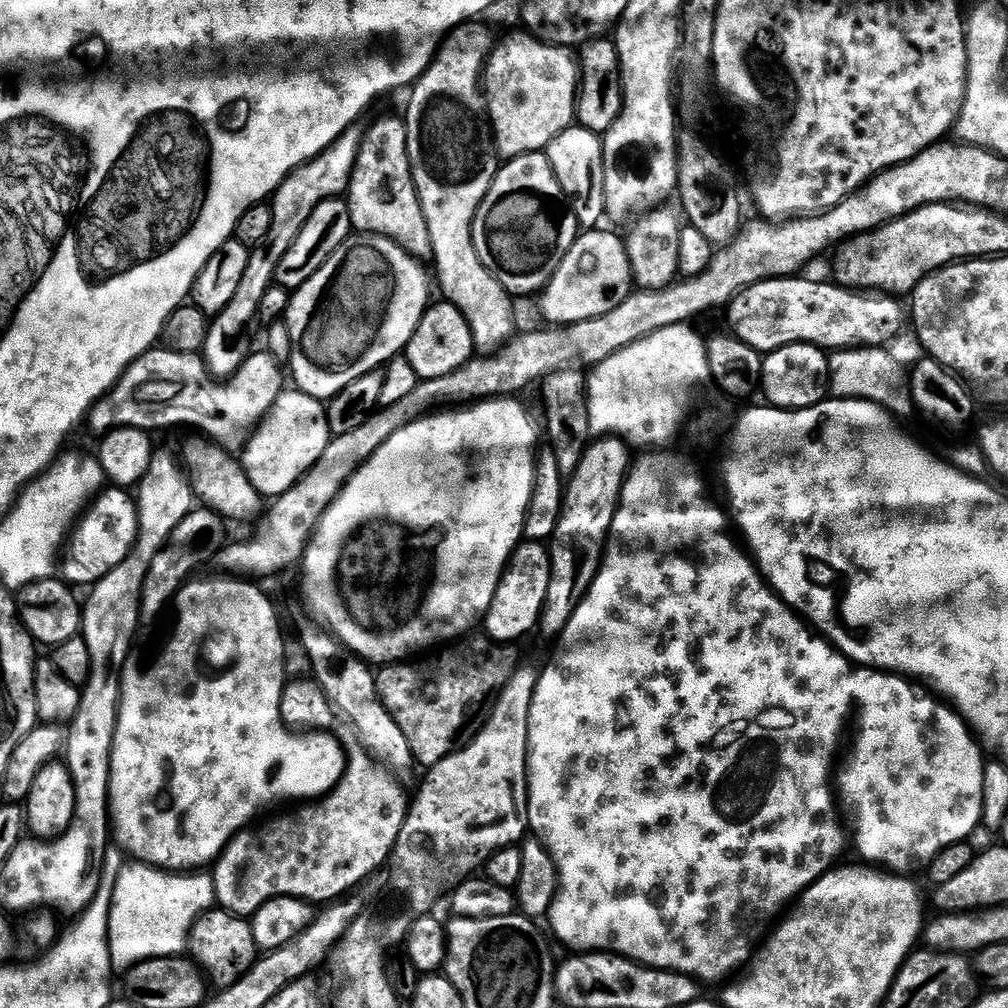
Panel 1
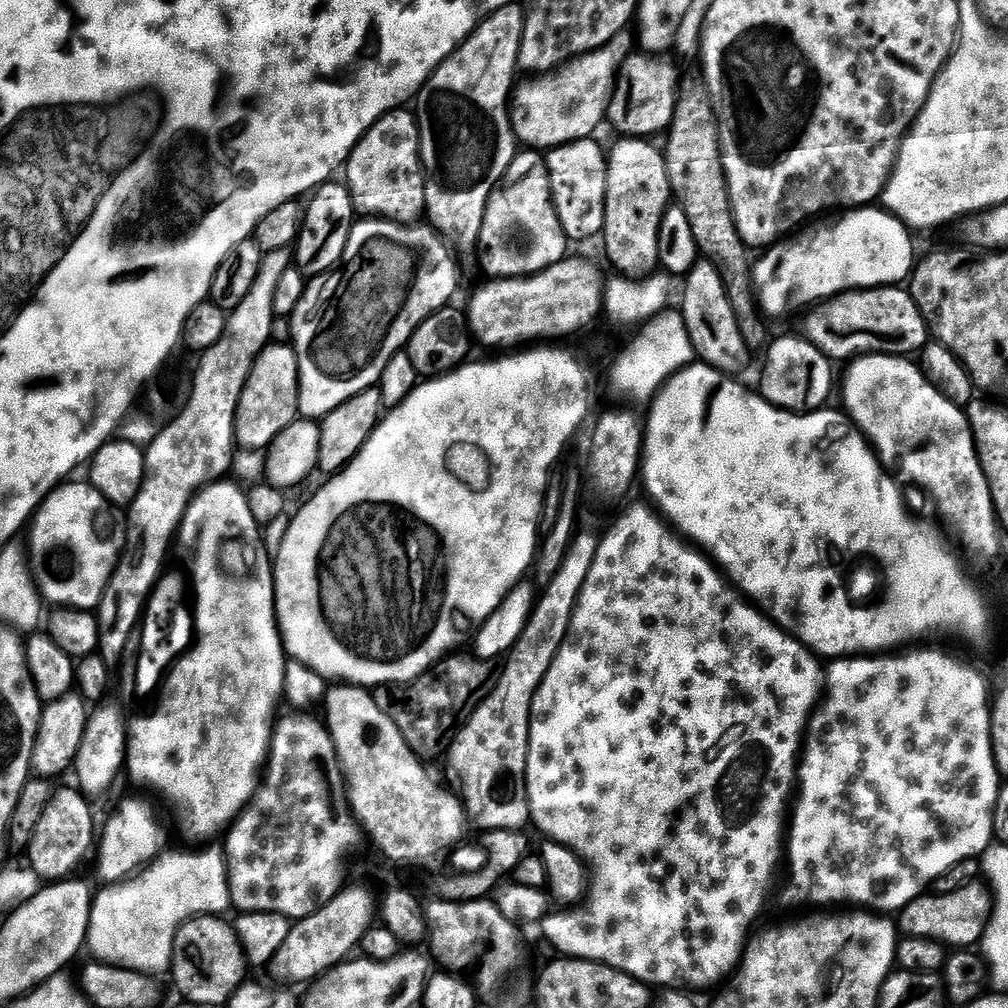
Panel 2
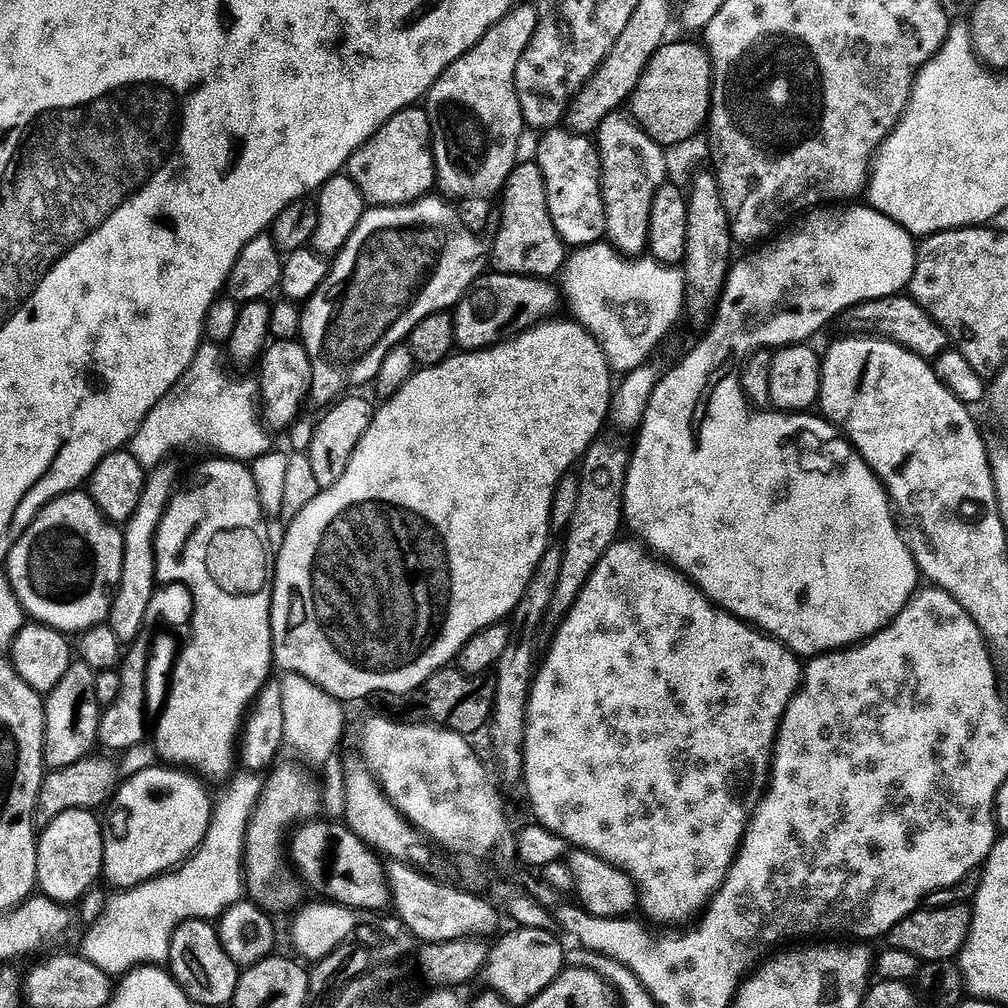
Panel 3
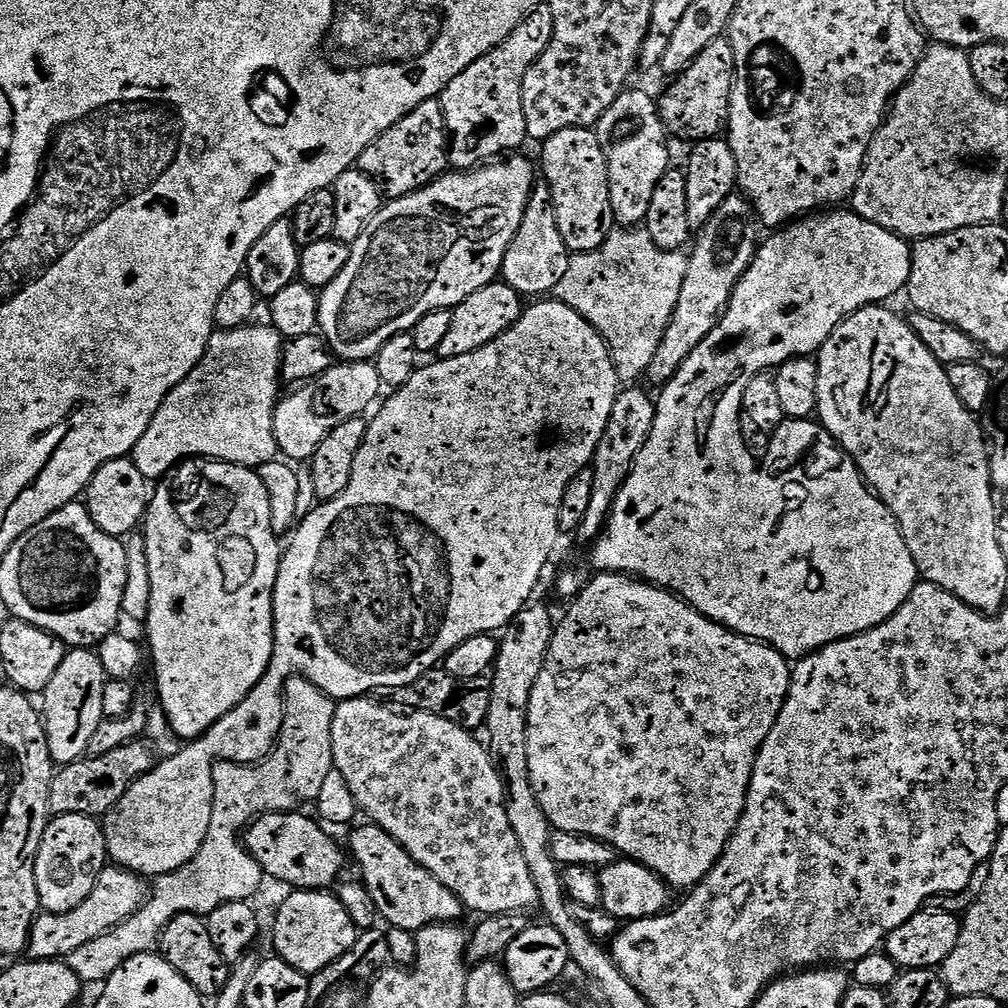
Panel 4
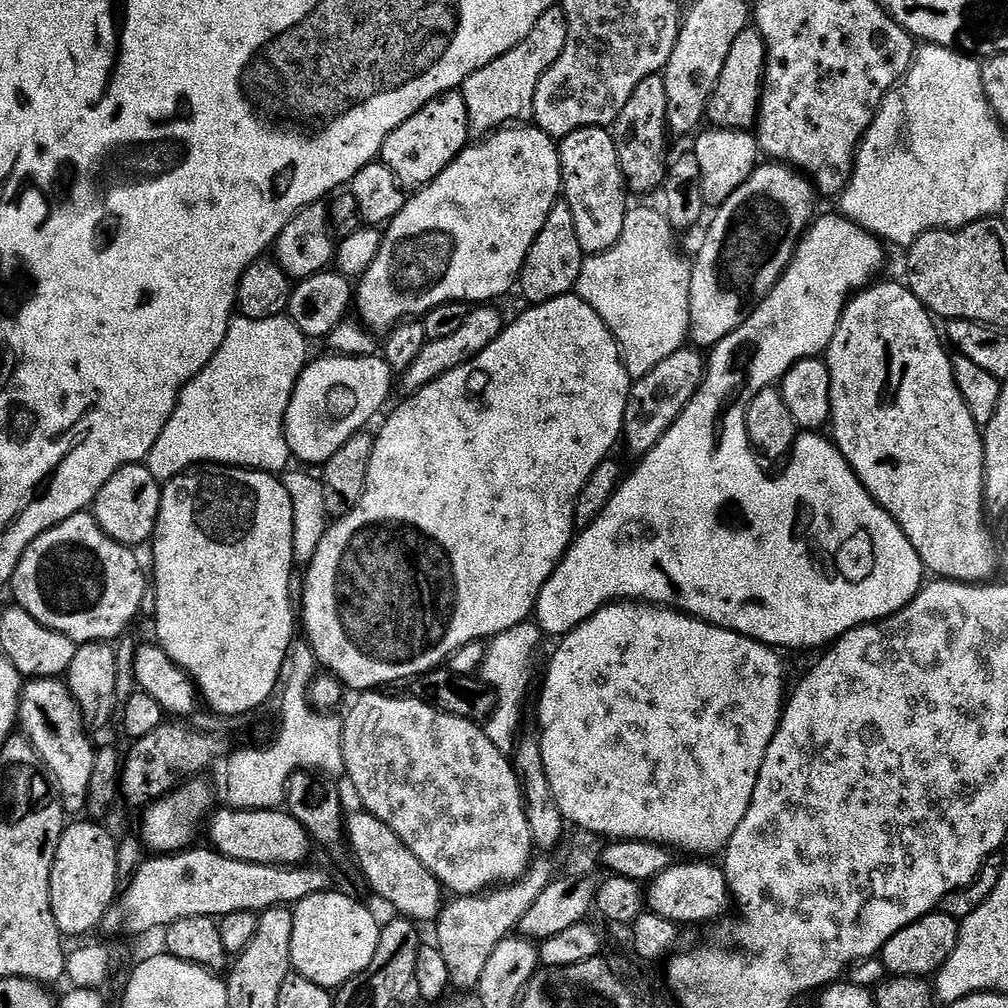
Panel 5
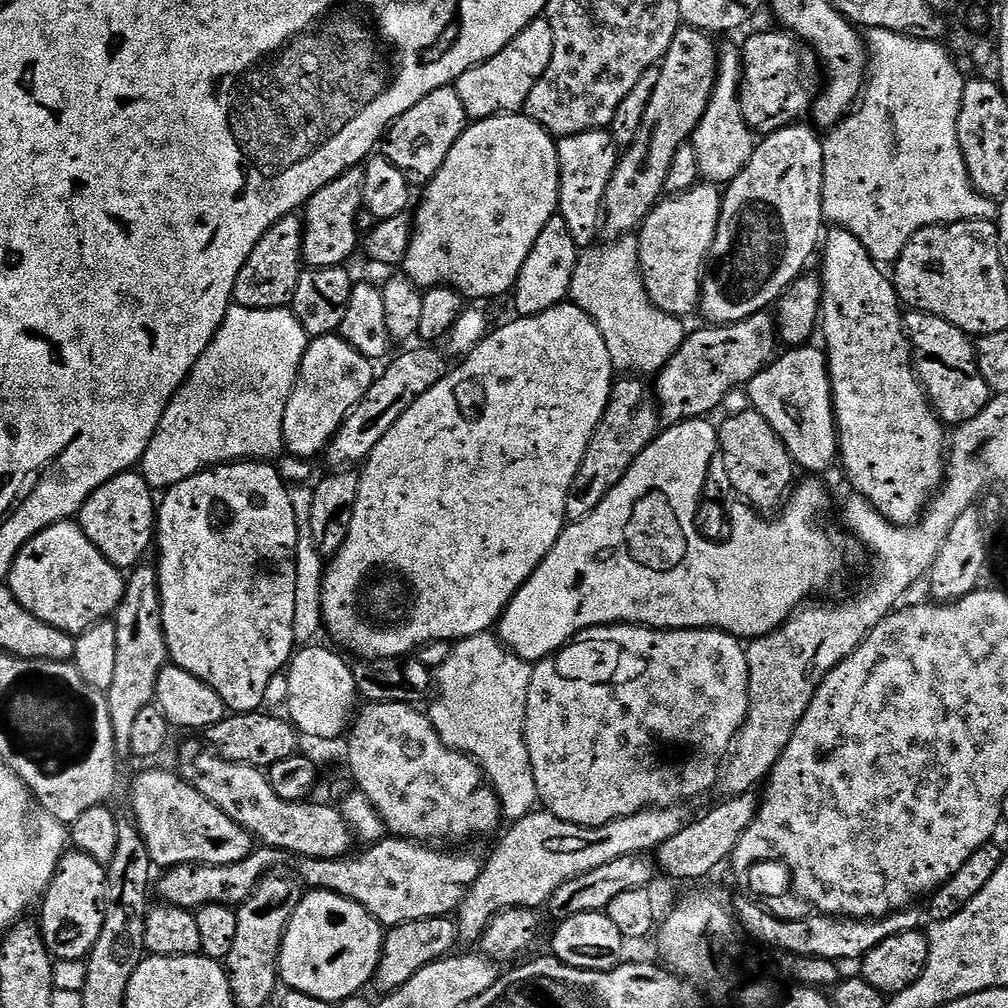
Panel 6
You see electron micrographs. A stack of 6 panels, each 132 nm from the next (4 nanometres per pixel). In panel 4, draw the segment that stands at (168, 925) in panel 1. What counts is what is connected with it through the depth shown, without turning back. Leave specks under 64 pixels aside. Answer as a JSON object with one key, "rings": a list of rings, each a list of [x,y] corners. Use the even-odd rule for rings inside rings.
{"rings":[[[228,844],[228,848],[224,848],[224,856],[220,856],[220,852],[212,852],[212,856],[208,856],[208,848],[202,845],[199,854],[186,866],[177,872],[155,877],[148,899],[130,919],[67,956],[68,966],[85,985],[99,985],[107,981],[114,970],[121,968],[130,958],[140,956],[143,952],[152,952],[157,947],[165,926],[176,916],[188,912],[192,916],[207,918],[223,904],[251,901],[251,896],[265,880],[262,866],[246,848]]]}

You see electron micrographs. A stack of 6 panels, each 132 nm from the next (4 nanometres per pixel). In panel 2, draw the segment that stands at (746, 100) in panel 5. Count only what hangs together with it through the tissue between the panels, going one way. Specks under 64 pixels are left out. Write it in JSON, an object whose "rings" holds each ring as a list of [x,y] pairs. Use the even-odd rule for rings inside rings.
{"rings":[[[636,50],[628,55],[620,66],[620,71],[616,78],[616,87],[612,94],[612,100],[608,104],[607,123],[612,123],[612,128],[624,138],[656,138],[661,134],[667,133],[674,118],[676,101],[678,99],[678,77],[664,58],[657,58],[652,54],[645,54],[643,51]]]}

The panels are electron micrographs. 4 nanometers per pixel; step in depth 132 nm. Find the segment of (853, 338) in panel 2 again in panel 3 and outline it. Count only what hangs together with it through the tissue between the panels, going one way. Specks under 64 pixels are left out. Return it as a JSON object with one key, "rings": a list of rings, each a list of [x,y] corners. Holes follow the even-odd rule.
{"rings":[[[908,294],[868,300],[849,308],[838,317],[839,324],[845,337],[889,340],[929,362],[950,348],[946,330],[942,330],[942,326],[938,326],[938,322],[934,322],[934,318],[930,318],[930,314],[926,314],[926,310],[922,310],[922,306],[918,306],[918,302]]]}

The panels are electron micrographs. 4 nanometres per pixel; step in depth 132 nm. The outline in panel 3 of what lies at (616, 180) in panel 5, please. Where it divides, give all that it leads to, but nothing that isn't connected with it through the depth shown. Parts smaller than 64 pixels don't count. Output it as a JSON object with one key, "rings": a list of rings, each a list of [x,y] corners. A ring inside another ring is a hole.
{"rings":[[[548,130],[541,136],[544,137],[534,160],[544,175],[554,230],[558,230],[565,245],[576,250],[601,243],[606,236],[606,214],[600,181],[600,154],[595,143],[587,135],[571,130]]]}

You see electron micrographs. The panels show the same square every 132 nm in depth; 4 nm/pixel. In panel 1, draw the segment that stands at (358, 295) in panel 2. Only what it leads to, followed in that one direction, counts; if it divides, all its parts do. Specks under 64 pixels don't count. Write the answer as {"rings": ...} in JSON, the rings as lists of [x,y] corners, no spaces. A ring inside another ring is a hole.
{"rings":[[[361,232],[349,236],[346,242],[342,242],[342,246],[338,246],[338,250],[334,250],[334,254],[330,254],[330,258],[322,266],[322,270],[318,270],[303,286],[291,293],[286,313],[286,323],[290,330],[290,342],[292,343],[292,358],[290,361],[292,372],[290,368],[290,376],[291,379],[292,376],[296,379],[295,387],[299,391],[312,396],[318,401],[327,402],[342,390],[346,390],[346,386],[350,386],[350,382],[354,382],[371,372],[383,369],[389,361],[397,359],[407,349],[418,322],[430,307],[428,276],[424,273],[424,268],[420,264],[423,263],[416,256],[406,251],[401,244],[394,242],[388,236],[380,236],[377,232]],[[364,252],[380,252],[380,256],[368,257],[364,256]]]}

